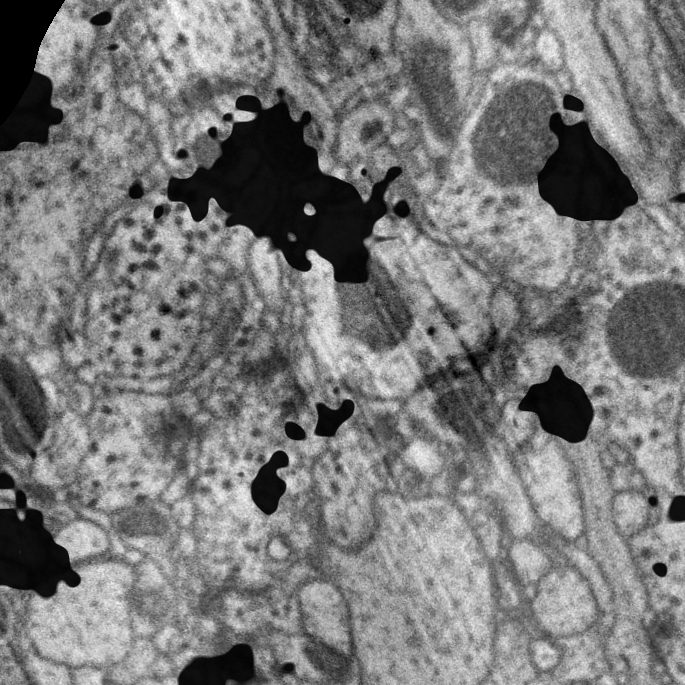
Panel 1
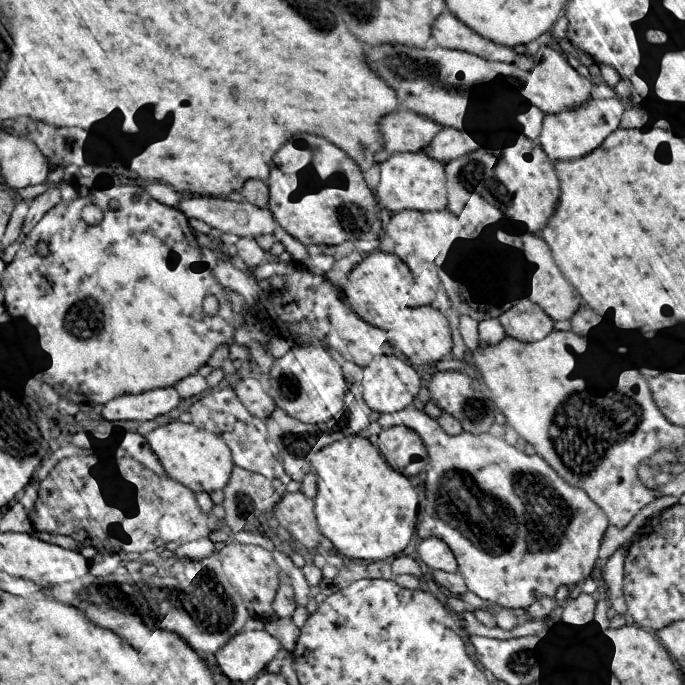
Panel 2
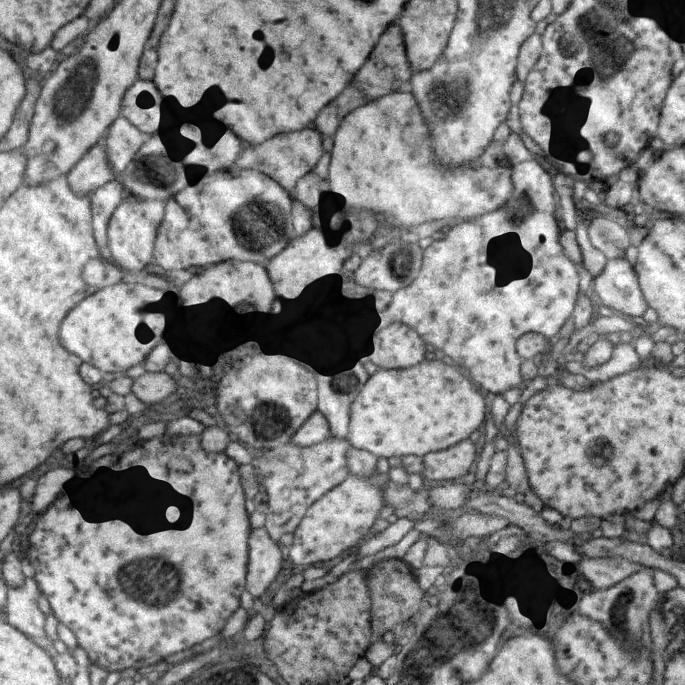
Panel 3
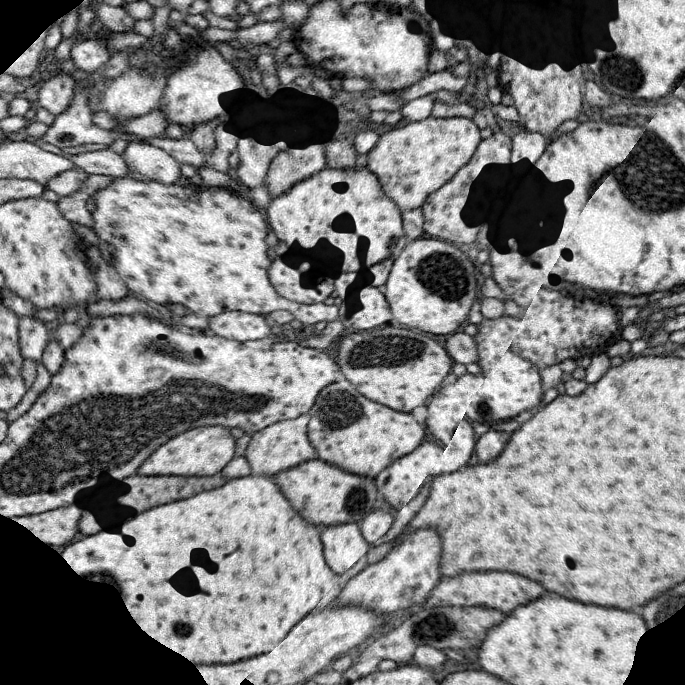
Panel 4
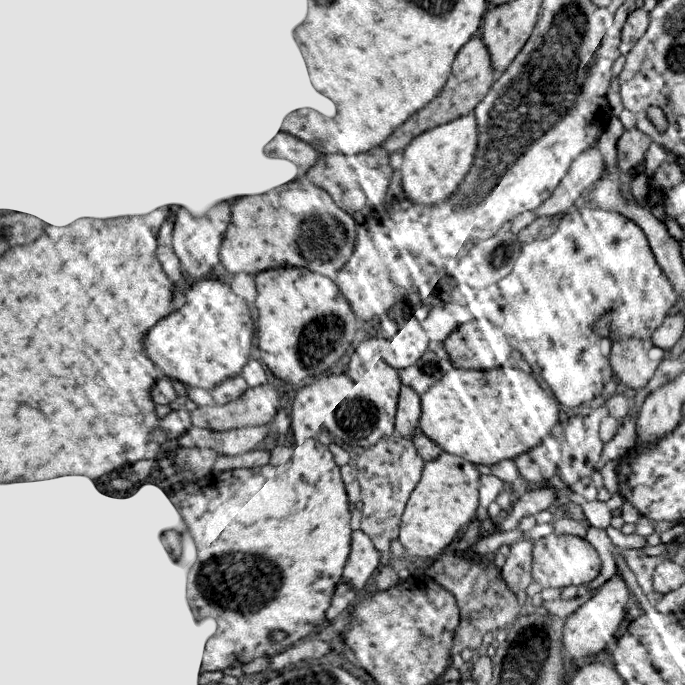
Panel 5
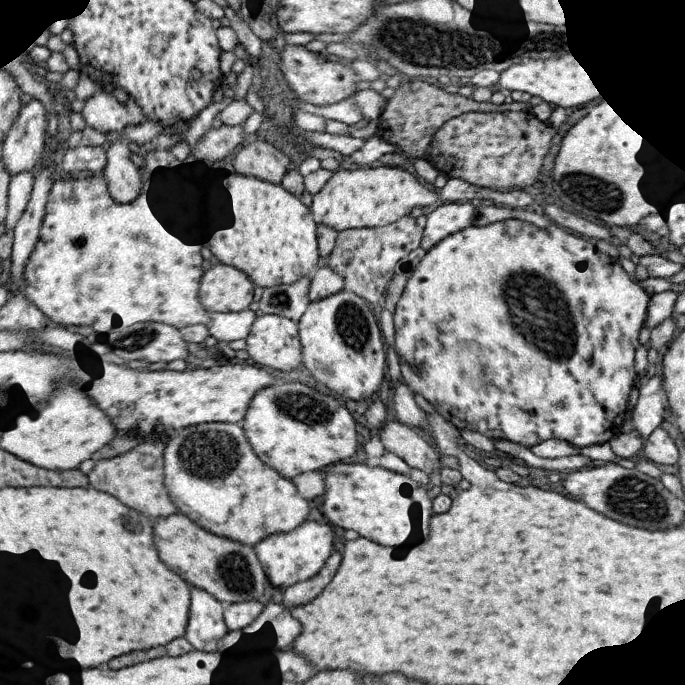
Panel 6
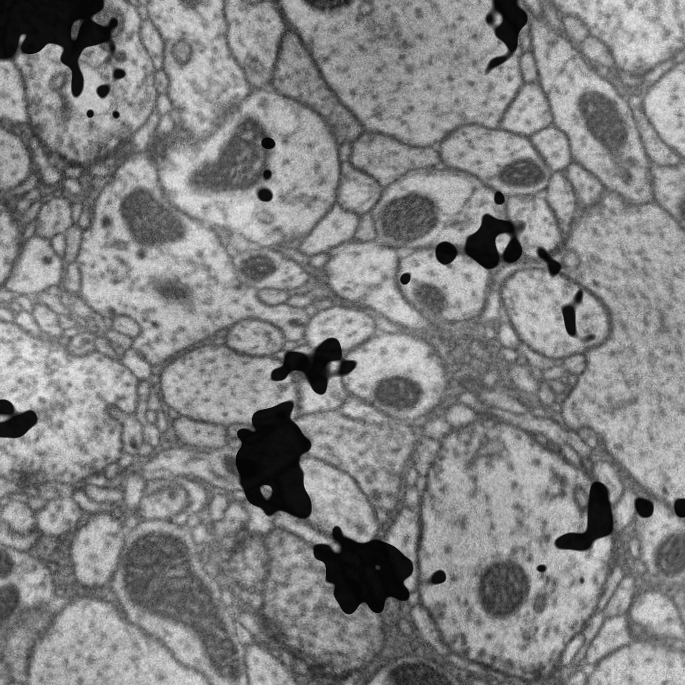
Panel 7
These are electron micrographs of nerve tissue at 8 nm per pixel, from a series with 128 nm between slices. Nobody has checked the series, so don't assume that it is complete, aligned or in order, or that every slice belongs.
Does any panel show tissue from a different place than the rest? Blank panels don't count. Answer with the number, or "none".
1

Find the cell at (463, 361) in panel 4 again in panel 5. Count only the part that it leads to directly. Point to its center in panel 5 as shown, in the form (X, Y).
(258, 405)

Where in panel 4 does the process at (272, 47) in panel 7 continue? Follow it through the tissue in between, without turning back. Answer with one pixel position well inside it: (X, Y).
(55, 528)

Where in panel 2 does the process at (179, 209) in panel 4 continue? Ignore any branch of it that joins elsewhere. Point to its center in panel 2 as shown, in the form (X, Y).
(517, 531)

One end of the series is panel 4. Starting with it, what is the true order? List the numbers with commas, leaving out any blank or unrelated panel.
4, 5, 6, 3, 7, 2

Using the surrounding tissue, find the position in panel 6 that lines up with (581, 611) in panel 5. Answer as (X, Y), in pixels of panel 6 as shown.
(352, 27)

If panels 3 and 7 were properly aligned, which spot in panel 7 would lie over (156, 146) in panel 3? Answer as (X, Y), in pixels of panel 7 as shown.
(514, 148)

